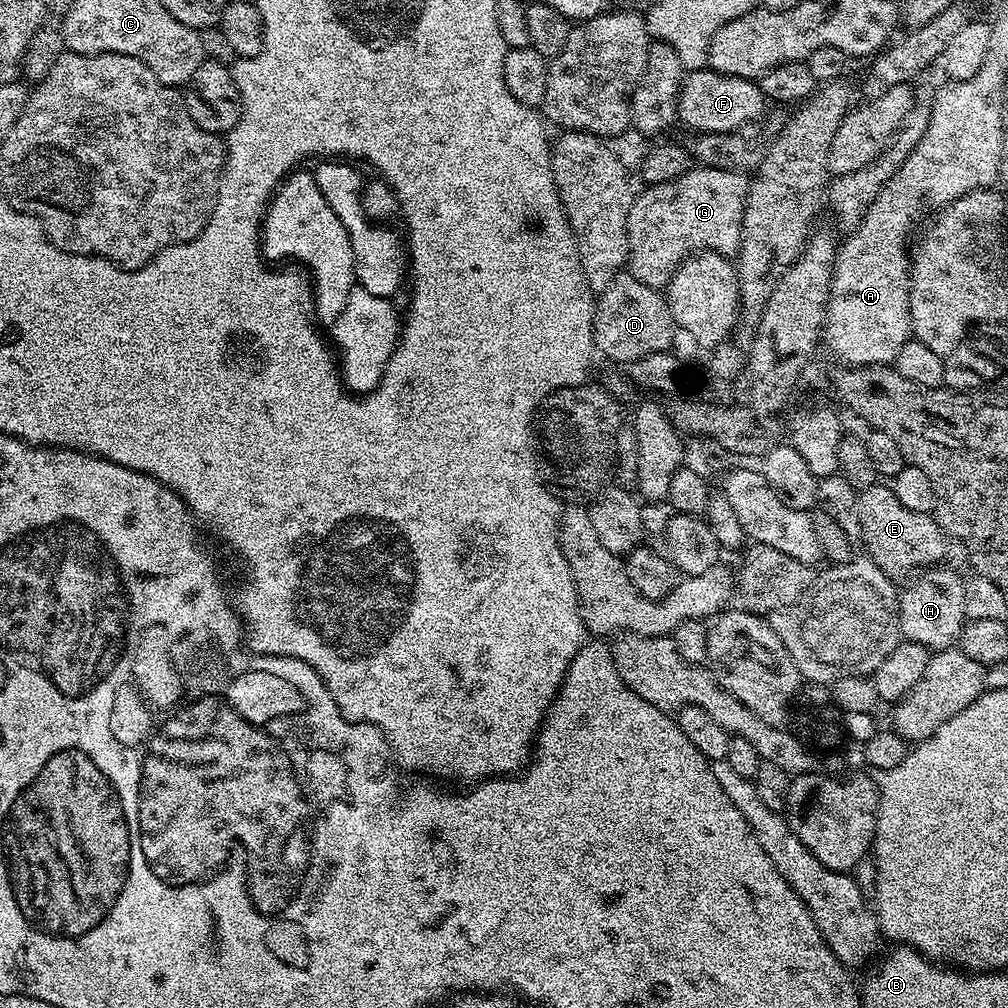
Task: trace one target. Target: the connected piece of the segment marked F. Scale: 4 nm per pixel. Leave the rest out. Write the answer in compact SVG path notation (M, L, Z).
M697 68L684 78L678 98L678 120L692 128L693 133L739 132L747 129L764 112L766 101L759 83L755 80L727 76L711 68Z

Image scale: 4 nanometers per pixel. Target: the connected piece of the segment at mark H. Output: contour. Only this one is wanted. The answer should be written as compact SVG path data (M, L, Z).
M929 566L915 573L898 592L901 637L909 644L921 644L932 652L953 647L966 623L965 577L959 576L955 567L944 567Z

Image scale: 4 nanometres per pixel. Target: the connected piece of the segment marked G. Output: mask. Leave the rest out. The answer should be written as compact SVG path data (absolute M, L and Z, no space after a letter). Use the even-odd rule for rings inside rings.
M693 166L686 174L674 178L670 182L653 184L645 187L644 193L637 195L630 206L630 218L626 222L628 235L627 271L642 286L650 286L657 290L667 289L680 265L689 256L702 252L717 252L719 256L735 257L740 251L742 238L742 220L748 194L749 177L743 172Z

